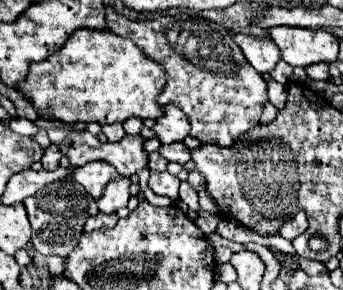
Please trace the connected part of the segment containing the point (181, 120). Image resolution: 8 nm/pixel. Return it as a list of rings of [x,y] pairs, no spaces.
[[[166,106],[164,116],[160,116],[154,122],[152,130],[156,132],[156,136],[158,136],[158,140],[162,144],[172,144],[172,142],[180,142],[180,140],[184,140],[188,136],[190,122],[186,120],[182,110],[178,110],[174,106]]]

